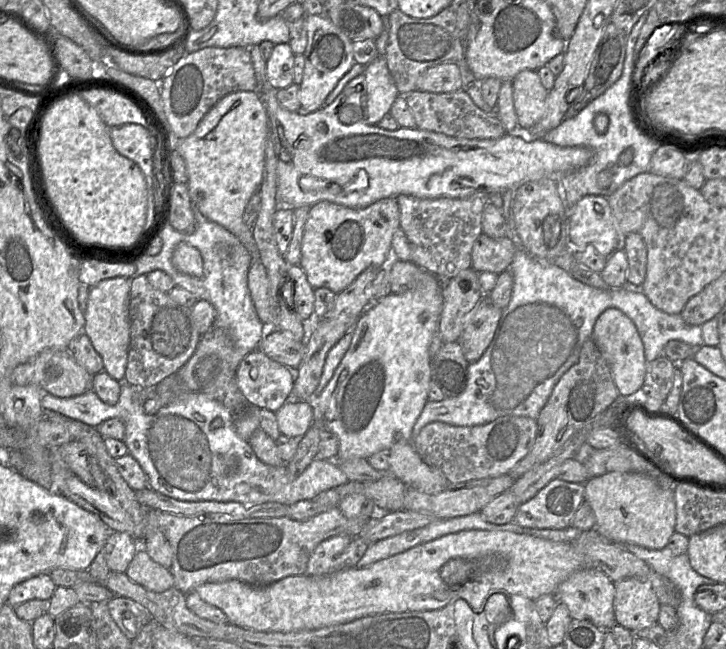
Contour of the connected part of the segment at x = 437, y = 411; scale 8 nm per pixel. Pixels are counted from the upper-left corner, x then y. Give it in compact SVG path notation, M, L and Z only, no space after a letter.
M507 189L501 193L503 204L500 209L506 223L505 237L511 239L516 245L512 263L508 268L513 277L510 301L502 310L493 339L486 351L479 360L469 363L464 391L457 397L445 397L442 401L428 400L413 426L411 443L421 429L431 422L470 427L484 425L504 416L523 416L536 420L559 379L578 361L584 342L592 339L597 318L608 308L620 310L633 322L643 343L647 363L662 356L664 347L670 340L682 341L692 347L703 345L701 326L688 325L680 314L671 315L657 309L641 290L594 288L576 280L565 270L551 264L550 260L540 260L531 256L519 243L516 234L512 213L514 194L515 189Z

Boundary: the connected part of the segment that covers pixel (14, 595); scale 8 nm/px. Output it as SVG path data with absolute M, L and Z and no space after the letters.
M41 573L16 584L11 589L6 603L14 608L29 600L50 600L56 588L49 573Z

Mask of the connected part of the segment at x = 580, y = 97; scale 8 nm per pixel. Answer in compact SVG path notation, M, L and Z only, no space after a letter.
M611 21L607 24L583 86L569 104L564 119L575 117L620 78L625 60L626 38Z

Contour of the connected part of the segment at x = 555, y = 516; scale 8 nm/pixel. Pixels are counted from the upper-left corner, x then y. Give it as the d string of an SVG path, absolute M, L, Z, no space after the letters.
M557 478L520 504L513 522L524 528L564 529L584 501L584 484Z

